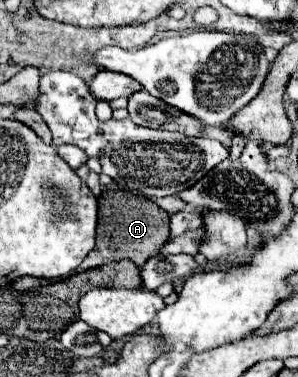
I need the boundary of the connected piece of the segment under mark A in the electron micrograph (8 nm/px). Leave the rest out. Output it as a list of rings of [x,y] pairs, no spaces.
[[[107,189],[105,193],[99,195],[99,223],[97,223],[95,249],[85,257],[85,261],[75,269],[75,273],[121,259],[129,259],[137,267],[141,267],[147,259],[159,253],[159,249],[167,243],[167,239],[169,239],[169,215],[161,207],[129,191]]]

